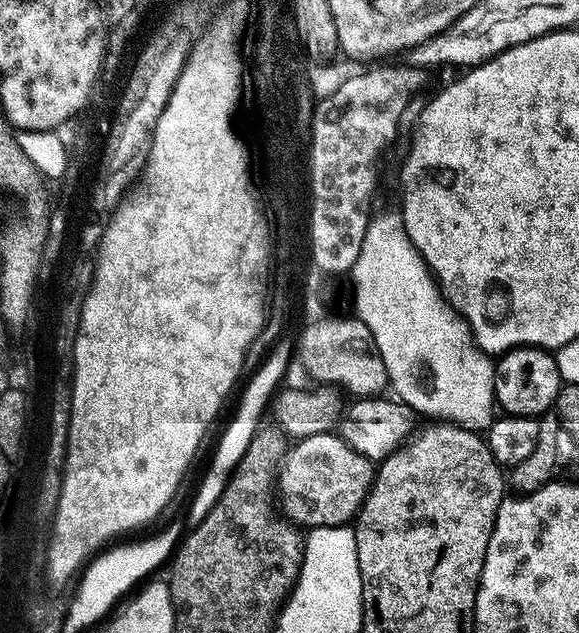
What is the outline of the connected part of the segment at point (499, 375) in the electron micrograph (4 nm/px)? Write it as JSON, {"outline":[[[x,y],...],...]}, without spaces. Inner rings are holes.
{"outline":[[[512,348],[501,353],[494,365],[494,398],[497,407],[508,416],[541,417],[553,406],[563,386],[558,361],[545,348]]]}

